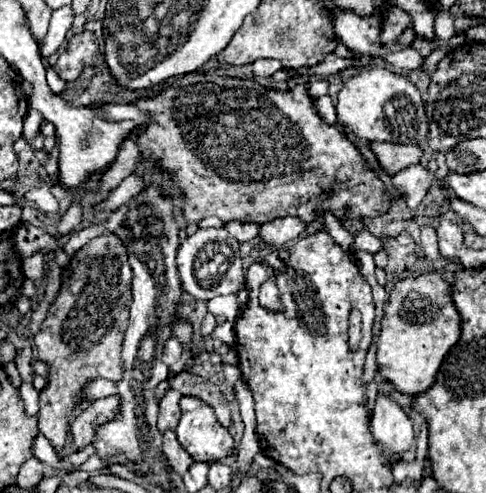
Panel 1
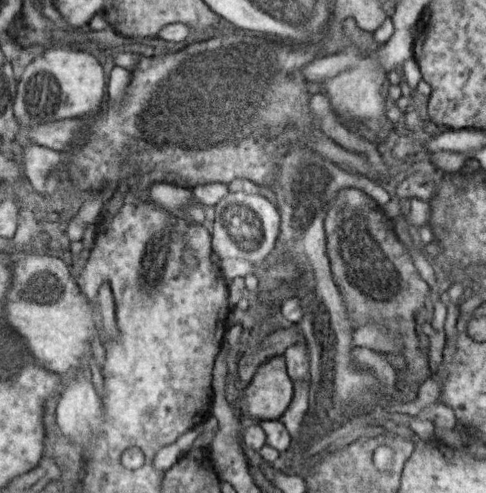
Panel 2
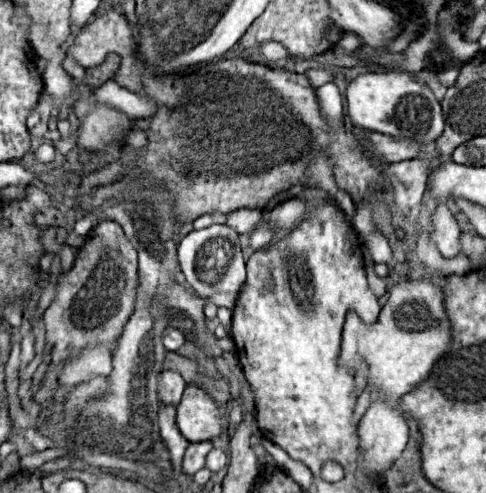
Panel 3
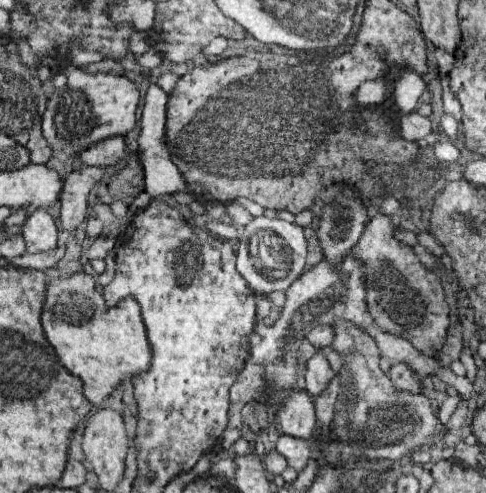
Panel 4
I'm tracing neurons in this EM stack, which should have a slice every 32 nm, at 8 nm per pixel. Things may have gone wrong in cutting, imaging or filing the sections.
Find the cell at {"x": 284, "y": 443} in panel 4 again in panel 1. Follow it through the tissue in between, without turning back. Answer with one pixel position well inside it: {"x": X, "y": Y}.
{"x": 195, "y": 479}

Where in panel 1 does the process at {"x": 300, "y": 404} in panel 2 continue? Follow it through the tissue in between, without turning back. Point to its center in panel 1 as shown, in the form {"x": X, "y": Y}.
{"x": 173, "y": 451}

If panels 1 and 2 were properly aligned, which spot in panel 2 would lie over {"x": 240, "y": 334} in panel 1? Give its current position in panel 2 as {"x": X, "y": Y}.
{"x": 220, "y": 297}

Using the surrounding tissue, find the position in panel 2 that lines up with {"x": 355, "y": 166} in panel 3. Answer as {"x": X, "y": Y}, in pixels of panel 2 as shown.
{"x": 98, "y": 155}

